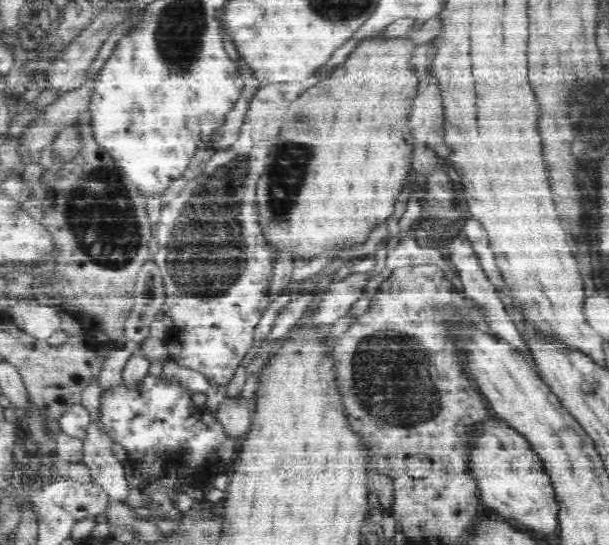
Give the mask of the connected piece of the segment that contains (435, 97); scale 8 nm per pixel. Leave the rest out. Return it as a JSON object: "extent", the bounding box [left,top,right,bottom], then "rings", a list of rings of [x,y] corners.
{"extent":[410,69,455,159],"rings":[[[430,69],[428,77],[424,77],[418,85],[418,95],[412,103],[410,125],[415,140],[428,141],[442,159],[452,157],[455,147],[445,140],[447,131],[444,100],[440,95],[440,83]]]}

